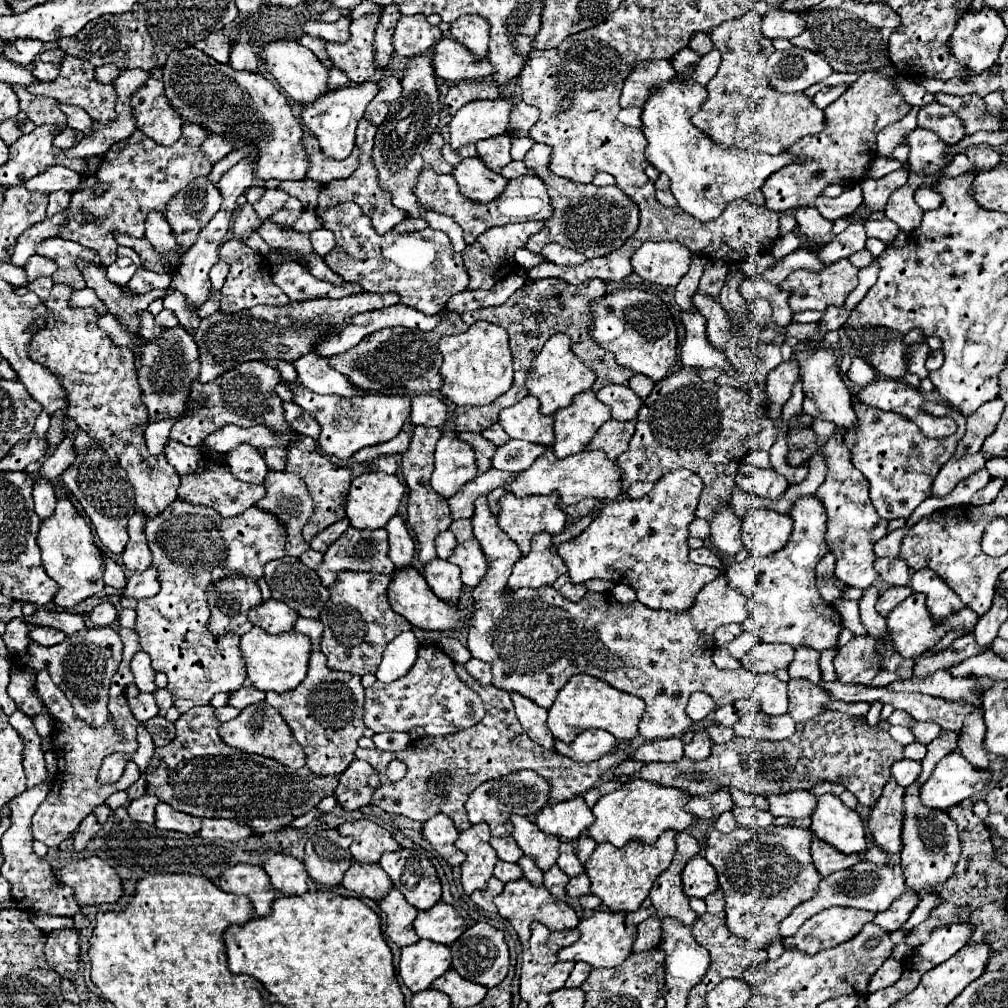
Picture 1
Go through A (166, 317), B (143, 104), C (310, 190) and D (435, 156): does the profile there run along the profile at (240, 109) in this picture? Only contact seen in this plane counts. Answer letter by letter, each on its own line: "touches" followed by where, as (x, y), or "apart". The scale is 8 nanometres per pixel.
A: apart
B: touches (167, 97)
C: touches (293, 180)
D: apart

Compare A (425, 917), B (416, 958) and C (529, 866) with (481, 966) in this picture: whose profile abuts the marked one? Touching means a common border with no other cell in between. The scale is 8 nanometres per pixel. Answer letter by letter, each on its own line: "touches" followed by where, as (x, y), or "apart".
A: touches (458, 937)
B: touches (451, 956)
C: apart

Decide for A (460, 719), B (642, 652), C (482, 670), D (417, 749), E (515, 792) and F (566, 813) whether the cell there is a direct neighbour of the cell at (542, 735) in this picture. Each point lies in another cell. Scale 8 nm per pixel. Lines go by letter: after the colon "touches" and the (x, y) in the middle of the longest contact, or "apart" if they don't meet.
A: apart
B: touches (530, 699)
C: apart
D: touches (524, 730)
E: apart
F: apart

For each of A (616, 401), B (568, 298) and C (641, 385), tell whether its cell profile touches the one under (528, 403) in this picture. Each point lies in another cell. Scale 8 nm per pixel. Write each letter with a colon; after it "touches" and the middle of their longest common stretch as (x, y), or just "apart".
A: apart
B: touches (509, 405)
C: apart

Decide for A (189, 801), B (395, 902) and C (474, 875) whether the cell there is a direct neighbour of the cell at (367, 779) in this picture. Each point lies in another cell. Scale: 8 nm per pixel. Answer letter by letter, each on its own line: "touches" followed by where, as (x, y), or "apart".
A: touches (337, 785)
B: apart
C: apart

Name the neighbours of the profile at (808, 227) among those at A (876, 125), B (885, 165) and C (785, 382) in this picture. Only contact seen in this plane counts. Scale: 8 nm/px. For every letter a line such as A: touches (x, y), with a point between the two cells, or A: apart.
A: touches (800, 207)
B: apart
C: apart

